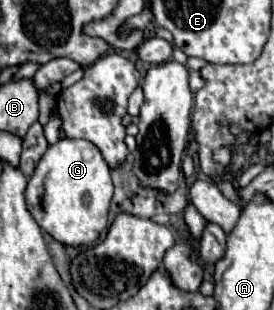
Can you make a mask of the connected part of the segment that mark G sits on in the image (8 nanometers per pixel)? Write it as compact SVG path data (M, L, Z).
M58 139L56 145L50 145L48 151L42 155L34 175L28 181L28 187L24 191L26 197L26 207L34 221L44 229L48 235L52 235L58 243L62 245L92 245L100 233L108 227L108 207L112 199L112 179L110 179L110 167L102 159L98 147L94 143L84 141L84 139Z

